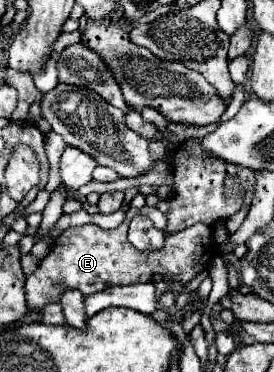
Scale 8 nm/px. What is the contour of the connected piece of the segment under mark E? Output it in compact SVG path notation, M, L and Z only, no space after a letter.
M144 206L142 209L130 208L126 212L126 220L114 228L114 230L102 230L96 224L76 226L64 230L58 240L52 244L50 254L40 262L38 270L30 276L26 276L26 302L28 306L38 312L42 306L50 302L58 302L60 294L68 288L82 290L84 296L90 296L98 290L104 290L106 286L118 286L118 284L136 284L136 282L148 282L156 274L164 276L176 276L182 284L192 280L198 272L206 268L206 262L214 256L214 240L212 230L206 224L194 224L190 230L182 230L178 234L166 236L164 248L152 250L152 252L140 252L136 250L128 238L128 224L130 218L137 214L146 215L158 229L165 229L167 218L156 207Z

